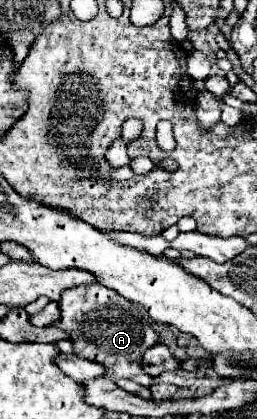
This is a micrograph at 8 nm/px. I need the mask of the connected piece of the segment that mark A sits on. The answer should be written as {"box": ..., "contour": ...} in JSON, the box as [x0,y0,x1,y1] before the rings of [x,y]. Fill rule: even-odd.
{"box":[55,283,159,387],"contour":[[[101,283],[79,285],[63,291],[59,307],[61,307],[61,319],[55,321],[55,325],[71,333],[75,355],[105,365],[107,377],[113,381],[131,379],[145,387],[153,385],[153,377],[141,371],[141,355],[145,353],[145,349],[157,345],[159,335],[151,329],[149,317],[141,307],[133,305],[131,309],[131,301],[127,301],[117,291]],[[125,313],[131,313],[133,317],[125,317]],[[89,315],[101,315],[101,317],[89,317]]]}

